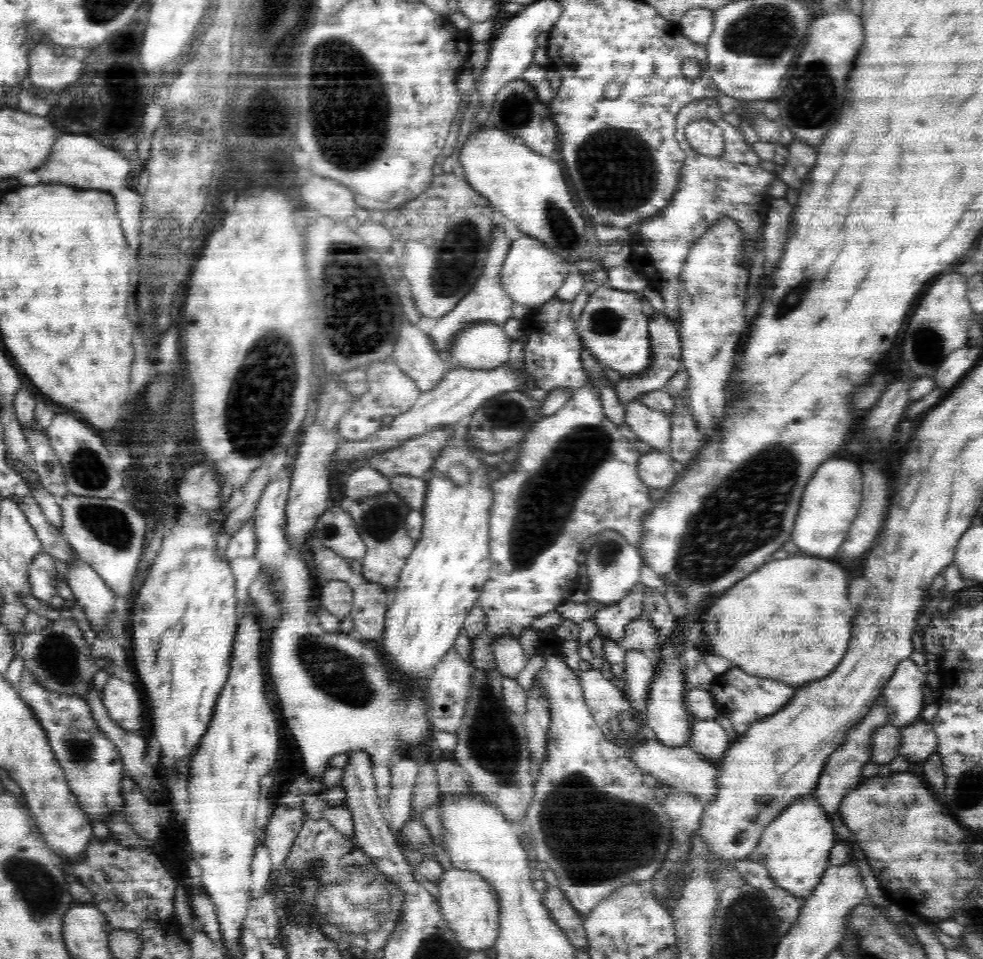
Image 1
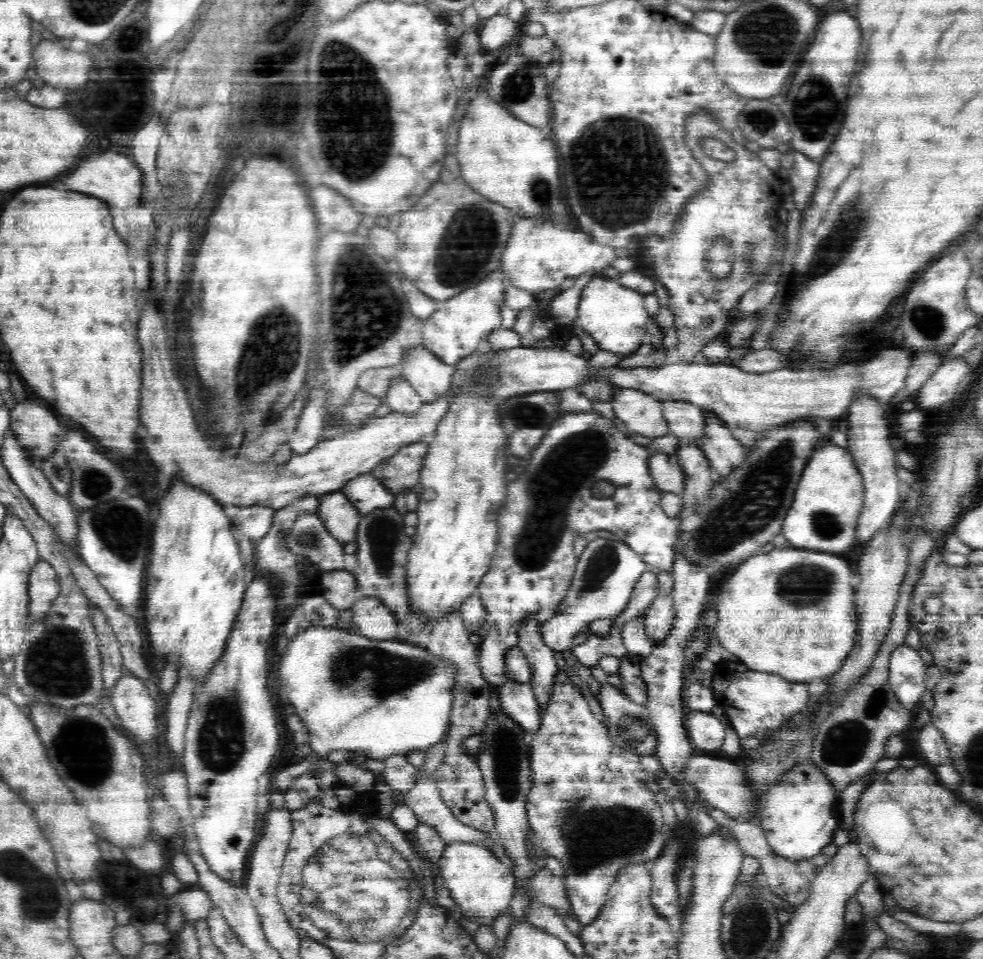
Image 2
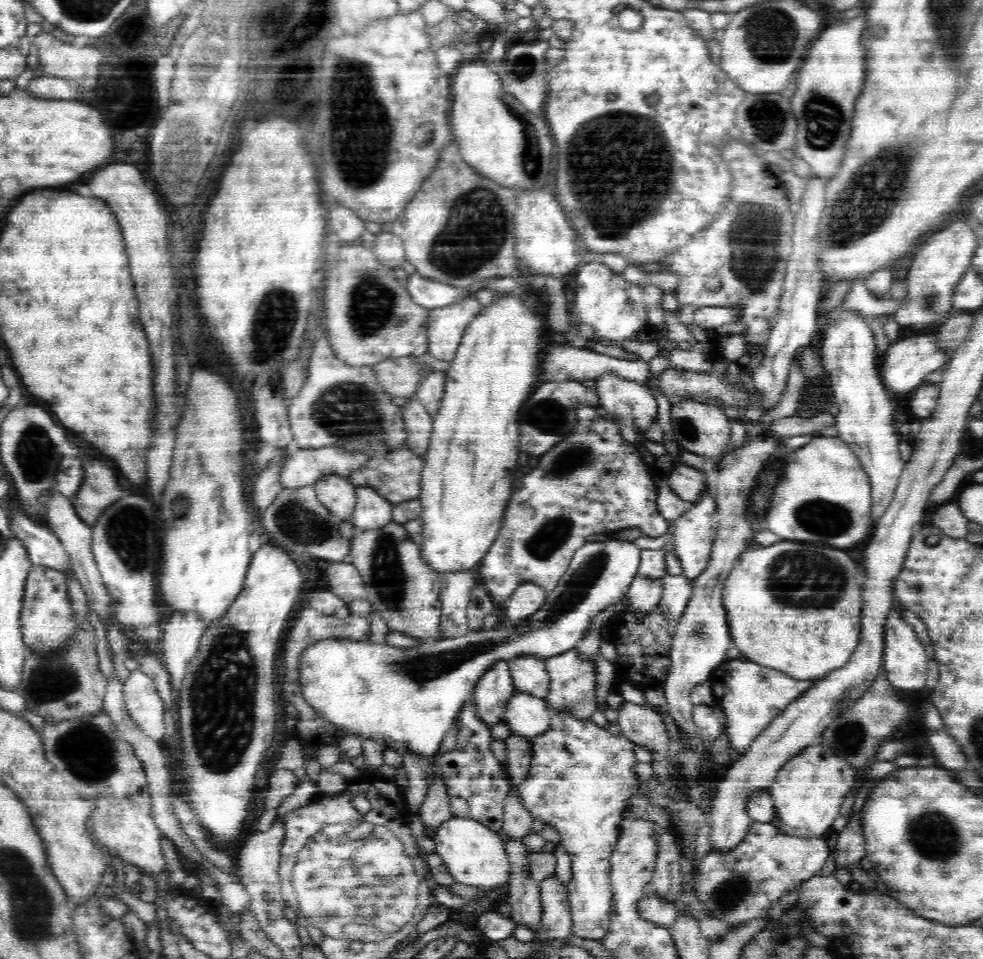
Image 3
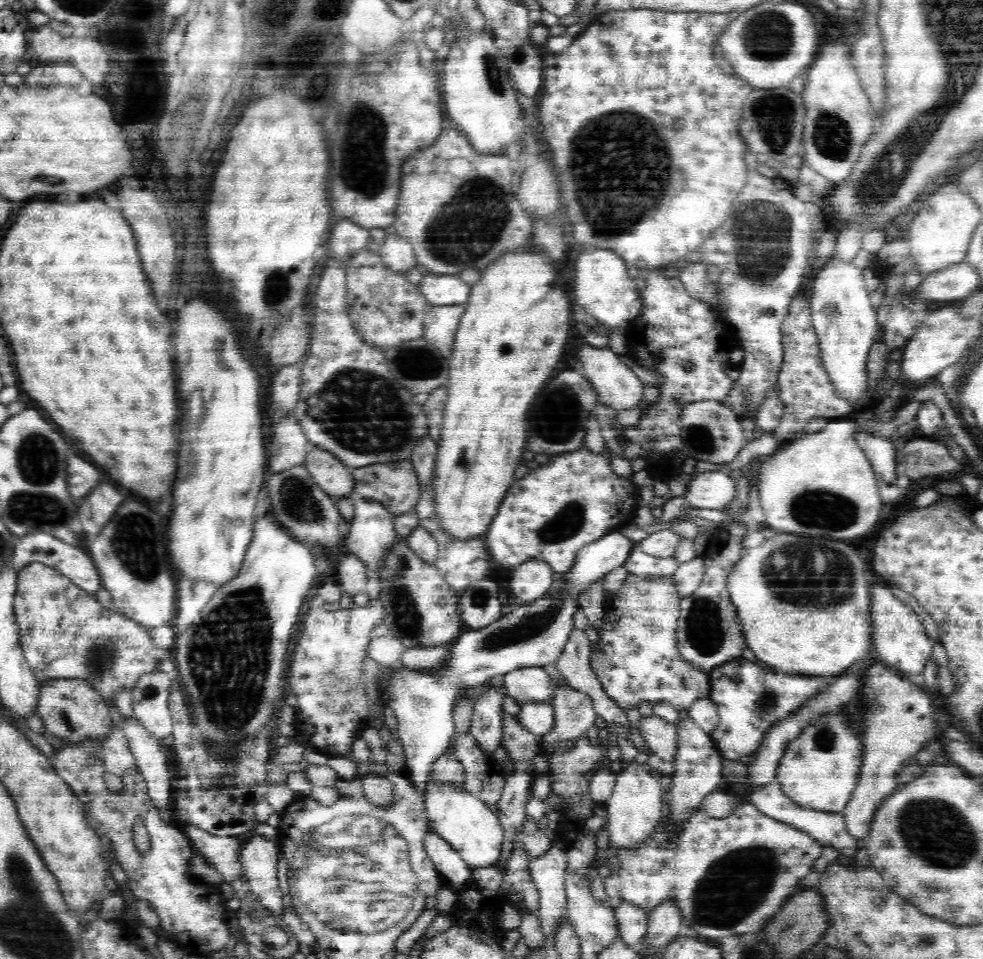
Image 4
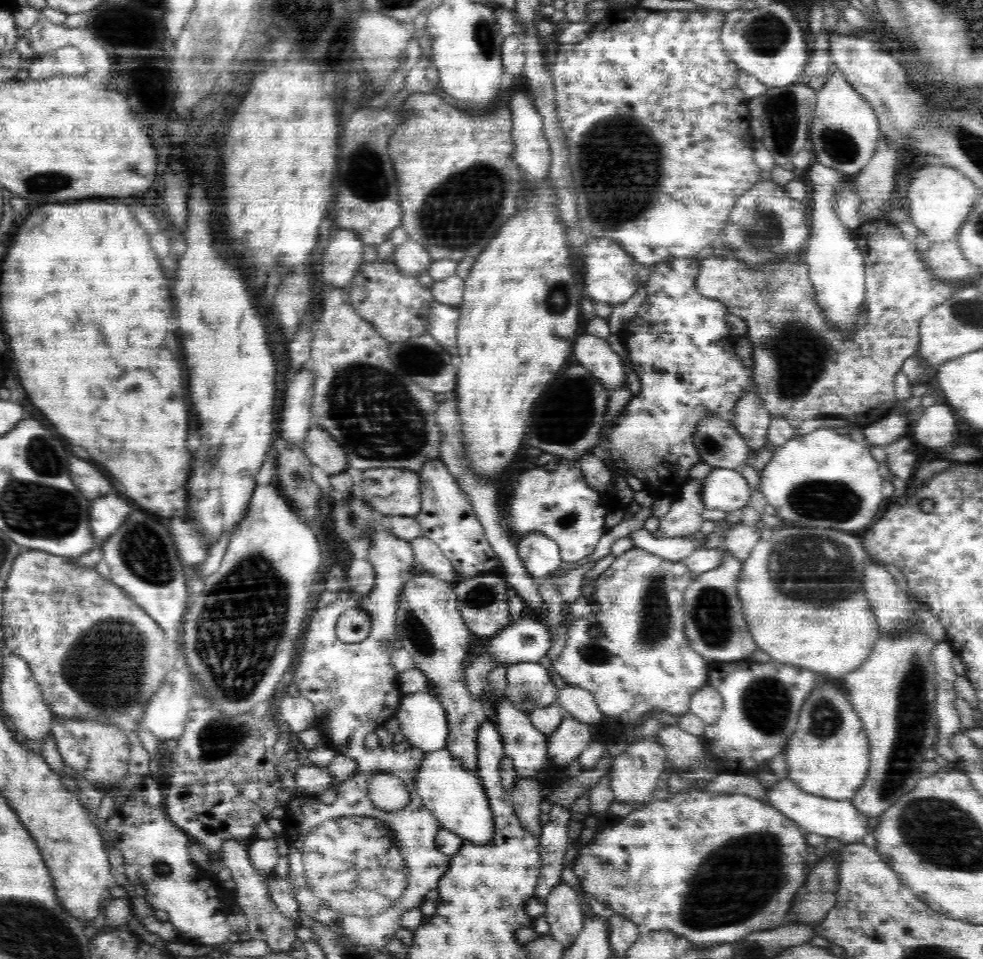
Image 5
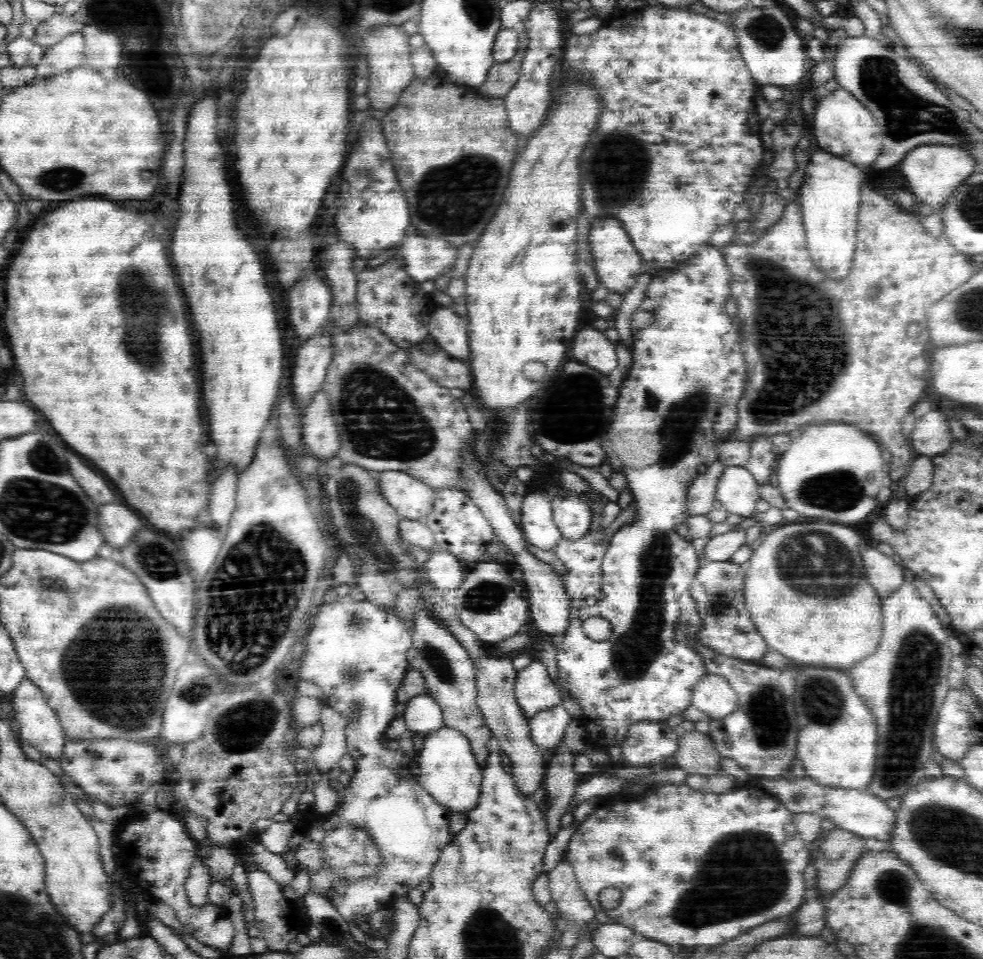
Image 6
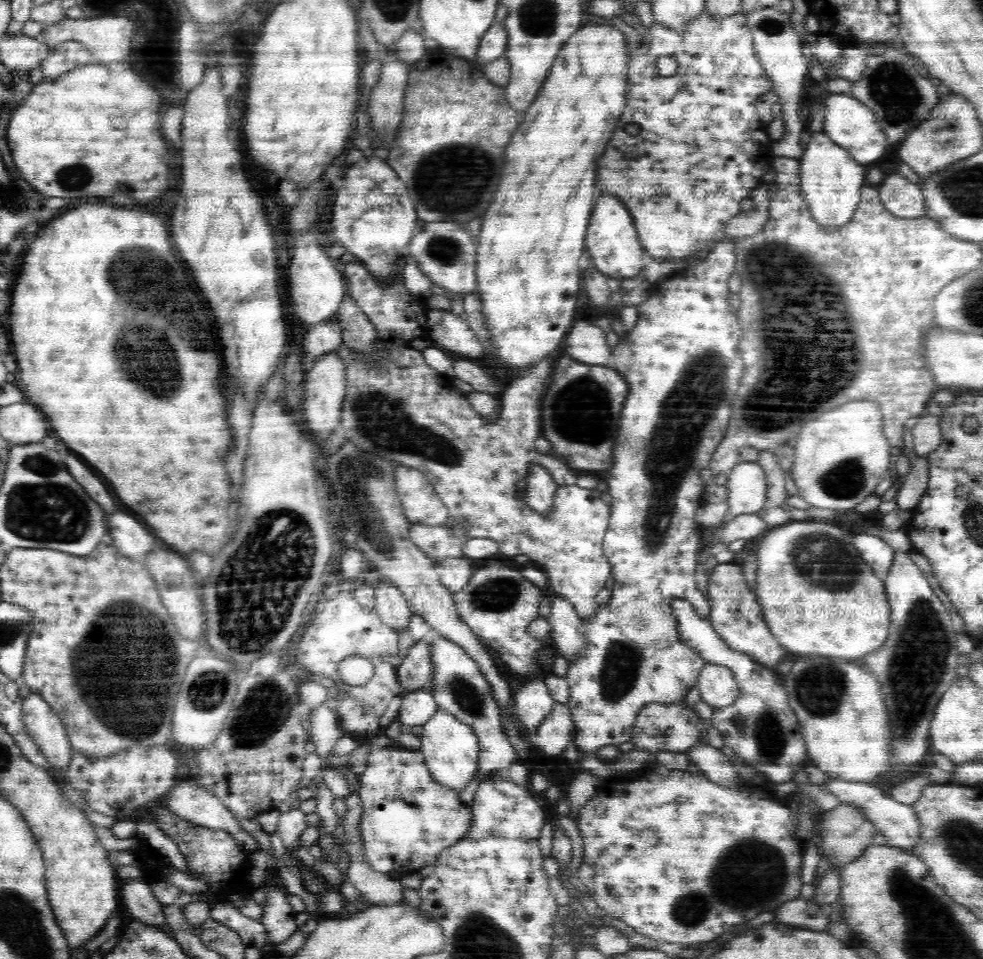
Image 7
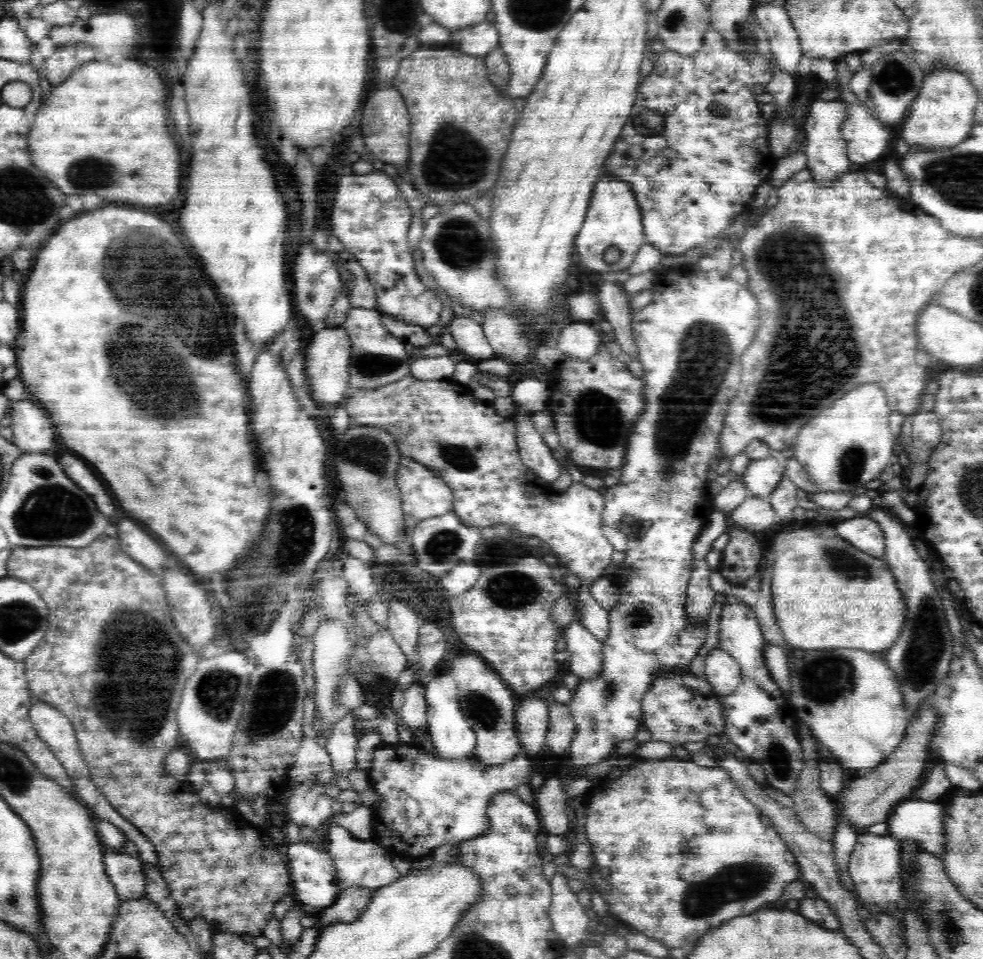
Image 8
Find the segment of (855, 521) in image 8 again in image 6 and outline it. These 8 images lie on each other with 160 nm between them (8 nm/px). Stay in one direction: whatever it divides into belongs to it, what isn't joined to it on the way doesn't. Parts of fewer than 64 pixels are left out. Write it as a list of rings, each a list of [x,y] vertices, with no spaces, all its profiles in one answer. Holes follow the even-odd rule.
[[[866,544],[866,550],[862,550],[862,560],[865,577],[881,599],[894,594],[905,582],[902,567],[888,555],[880,553],[875,545]]]

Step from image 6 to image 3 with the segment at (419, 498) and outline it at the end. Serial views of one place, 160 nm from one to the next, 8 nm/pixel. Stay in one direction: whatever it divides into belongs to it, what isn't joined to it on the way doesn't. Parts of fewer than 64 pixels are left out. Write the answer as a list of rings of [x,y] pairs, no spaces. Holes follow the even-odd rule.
[[[404,444],[368,460],[366,465],[350,476],[349,480],[356,487],[374,488],[379,496],[382,496],[392,505],[400,504],[400,502],[419,499],[422,490],[421,473],[424,466],[423,458],[418,457],[412,450],[408,449],[407,444]]]

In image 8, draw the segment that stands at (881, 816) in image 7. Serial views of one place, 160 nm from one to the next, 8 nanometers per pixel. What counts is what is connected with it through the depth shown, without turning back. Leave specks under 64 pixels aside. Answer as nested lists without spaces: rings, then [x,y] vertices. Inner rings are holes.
[[[911,798],[908,800],[902,800],[890,811],[890,815],[888,816],[888,830],[888,834],[897,841],[907,840],[908,842],[913,842],[918,848],[920,848],[919,852],[930,852],[942,856],[945,851],[946,837],[943,825],[943,806],[941,805],[940,800],[924,801]]]

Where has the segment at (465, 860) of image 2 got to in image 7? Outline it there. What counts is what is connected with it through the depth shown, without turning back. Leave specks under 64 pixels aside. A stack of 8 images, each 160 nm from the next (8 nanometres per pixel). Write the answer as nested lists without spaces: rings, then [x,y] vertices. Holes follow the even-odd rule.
[[[438,708],[434,716],[423,725],[420,740],[419,750],[424,755],[425,765],[438,784],[452,790],[464,790],[470,780],[478,775],[479,738],[474,734],[472,727],[456,720],[455,716]]]

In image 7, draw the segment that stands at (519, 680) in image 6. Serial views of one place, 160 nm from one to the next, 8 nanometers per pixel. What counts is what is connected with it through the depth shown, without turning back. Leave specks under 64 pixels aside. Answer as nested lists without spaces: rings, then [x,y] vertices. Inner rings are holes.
[[[537,676],[523,682],[512,703],[519,726],[524,727],[526,733],[536,731],[556,704],[545,681]]]

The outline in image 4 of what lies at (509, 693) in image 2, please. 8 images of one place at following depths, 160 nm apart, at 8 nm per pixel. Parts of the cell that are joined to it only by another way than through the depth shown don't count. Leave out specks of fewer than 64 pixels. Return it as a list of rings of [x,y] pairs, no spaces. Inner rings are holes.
[[[550,702],[522,703],[517,714],[520,726],[528,732],[544,736],[555,725],[555,714]]]

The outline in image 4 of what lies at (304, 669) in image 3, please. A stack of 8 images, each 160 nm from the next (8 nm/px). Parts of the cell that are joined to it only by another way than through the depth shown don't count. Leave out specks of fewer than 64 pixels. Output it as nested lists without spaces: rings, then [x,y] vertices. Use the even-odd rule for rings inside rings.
[[[616,530],[602,535],[601,539],[577,552],[574,564],[561,576],[561,580],[565,582],[565,589],[561,593],[550,593],[548,596],[544,595],[537,602],[520,607],[516,606],[510,614],[504,615],[499,620],[478,630],[464,629],[462,634],[453,643],[449,644],[448,658],[439,669],[414,671],[398,662],[392,667],[399,669],[390,677],[387,685],[383,687],[378,687],[378,684],[382,684],[379,679],[380,673],[378,673],[376,686],[380,693],[382,691],[385,692],[387,698],[389,698],[387,702],[384,702],[384,706],[390,706],[392,714],[397,718],[397,732],[399,740],[404,746],[407,774],[412,779],[412,782],[415,782],[415,786],[417,786],[423,797],[426,793],[426,782],[429,780],[430,769],[438,758],[441,758],[452,746],[452,736],[455,732],[453,710],[458,698],[462,698],[464,694],[476,697],[474,690],[478,686],[485,686],[486,680],[496,676],[496,674],[506,674],[522,667],[546,667],[555,663],[560,658],[560,654],[562,654],[562,650],[564,650],[564,646],[566,646],[566,642],[570,638],[570,632],[574,630],[574,616],[576,616],[576,612],[581,610],[578,596],[588,586],[592,586],[594,582],[602,580],[604,576],[608,576],[612,571],[623,574],[622,567],[628,560],[632,550],[633,542],[623,536],[620,531]]]

